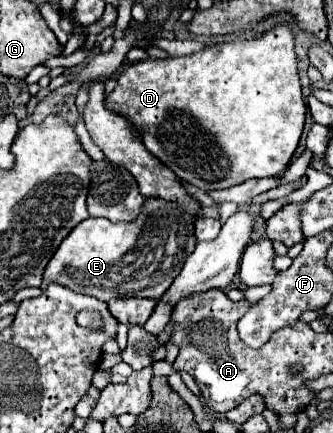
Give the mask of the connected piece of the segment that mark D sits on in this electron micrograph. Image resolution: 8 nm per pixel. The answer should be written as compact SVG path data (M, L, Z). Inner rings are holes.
M279 23L255 39L207 45L185 57L131 63L119 75L115 91L105 99L105 107L119 115L127 115L145 139L149 153L179 179L203 191L227 189L249 179L277 177L287 169L297 149L307 111L301 97L291 27L289 23Z

